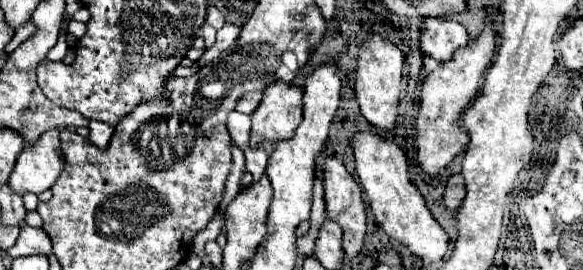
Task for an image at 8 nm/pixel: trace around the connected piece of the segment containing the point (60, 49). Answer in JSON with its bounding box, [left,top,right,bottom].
[47,21,68,61]

